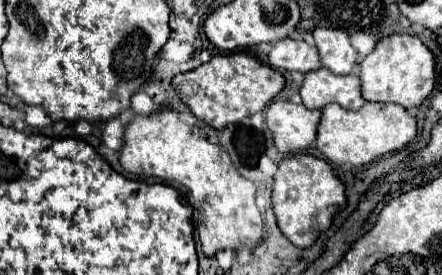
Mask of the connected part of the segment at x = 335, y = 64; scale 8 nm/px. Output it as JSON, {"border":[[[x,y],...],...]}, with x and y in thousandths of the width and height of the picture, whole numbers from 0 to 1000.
{"border":[[[708,105],[713,171],[726,207],[726,236],[758,273],[790,273],[808,229],[808,185],[790,156],[790,127],[771,105]]]}

